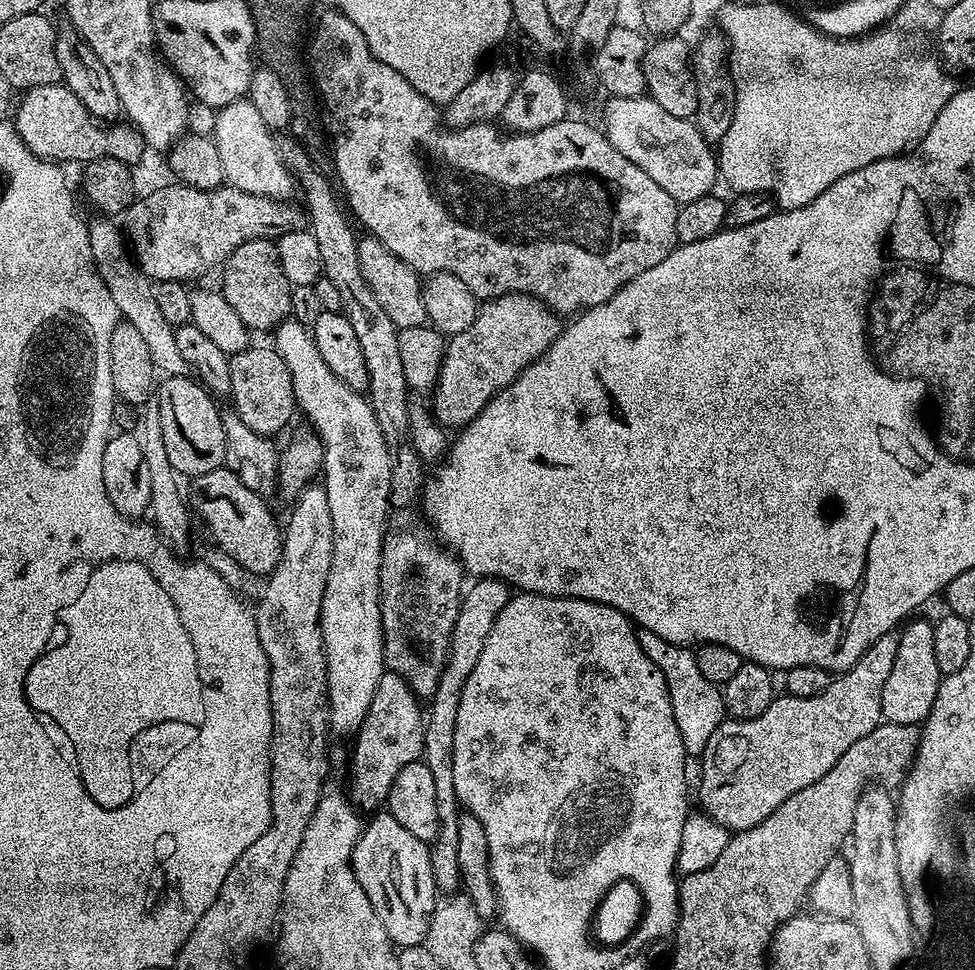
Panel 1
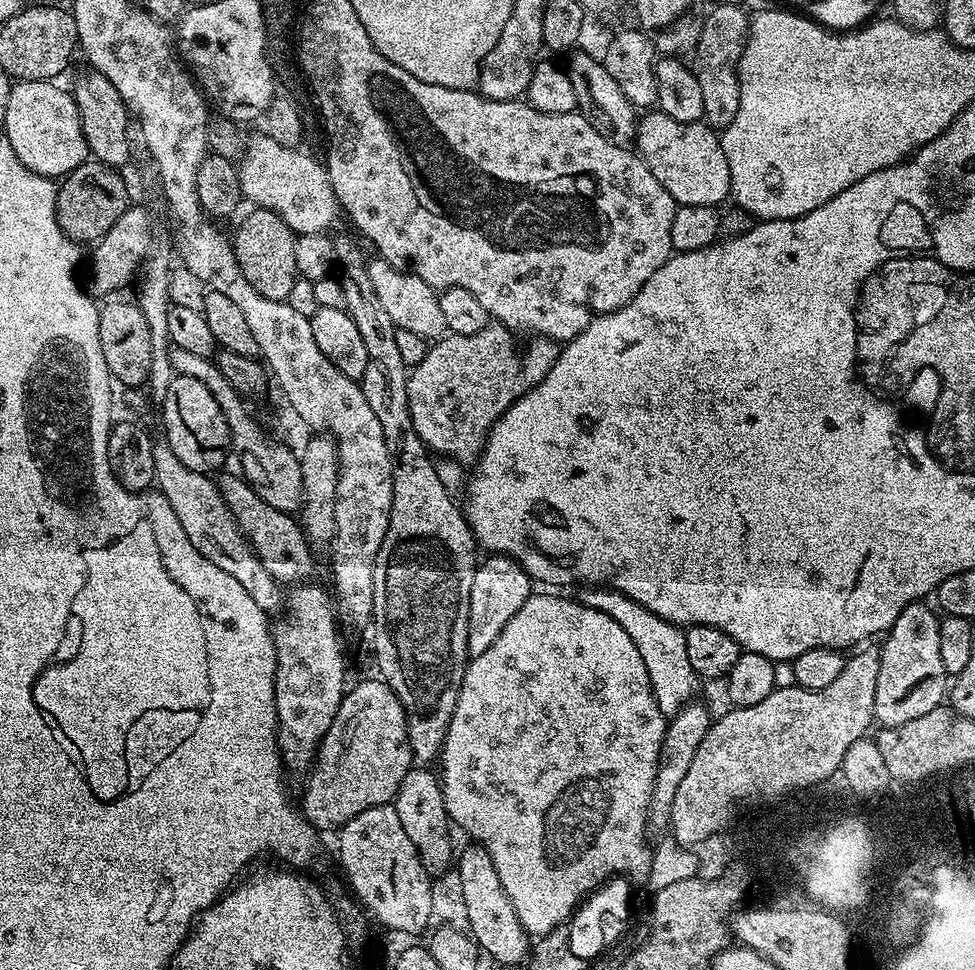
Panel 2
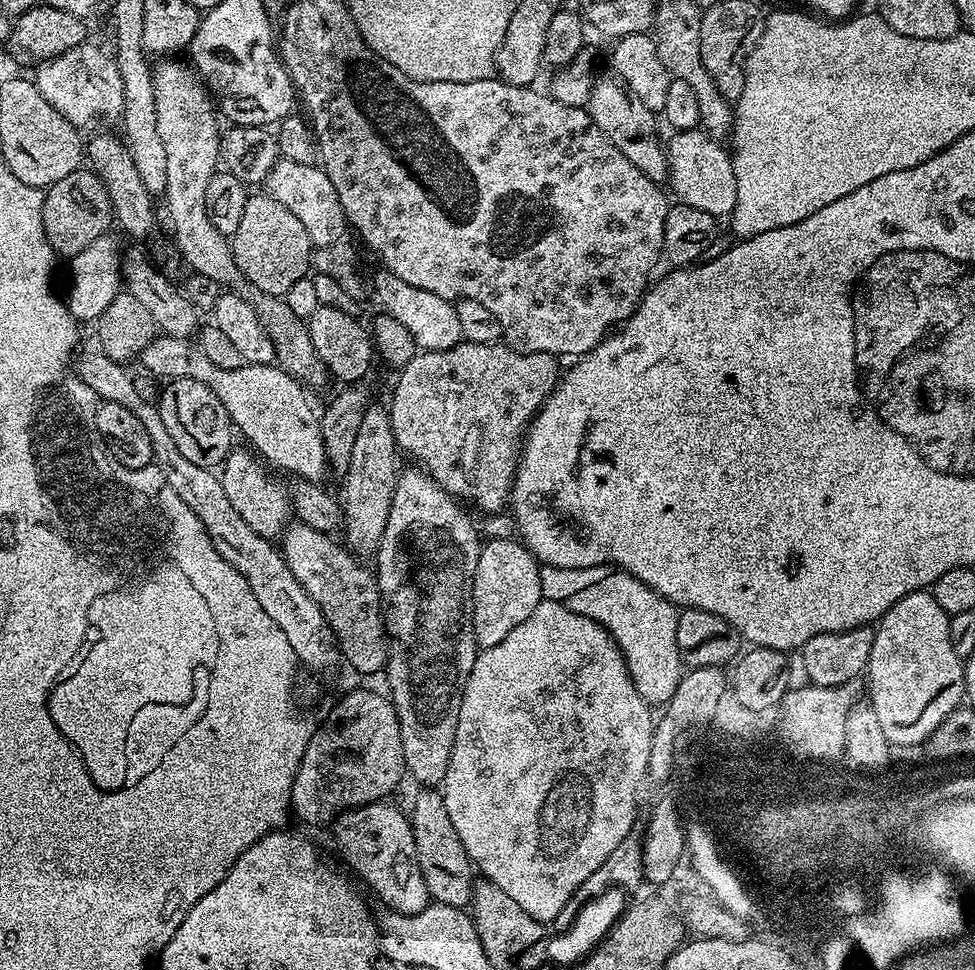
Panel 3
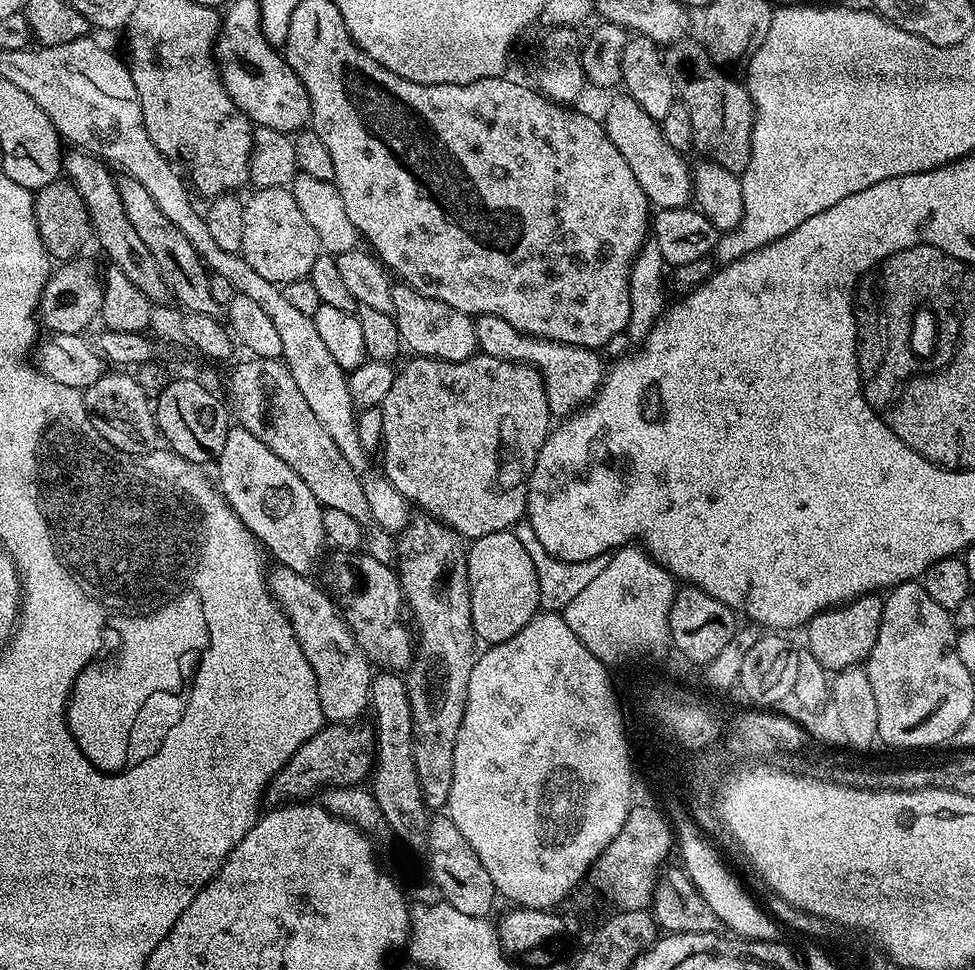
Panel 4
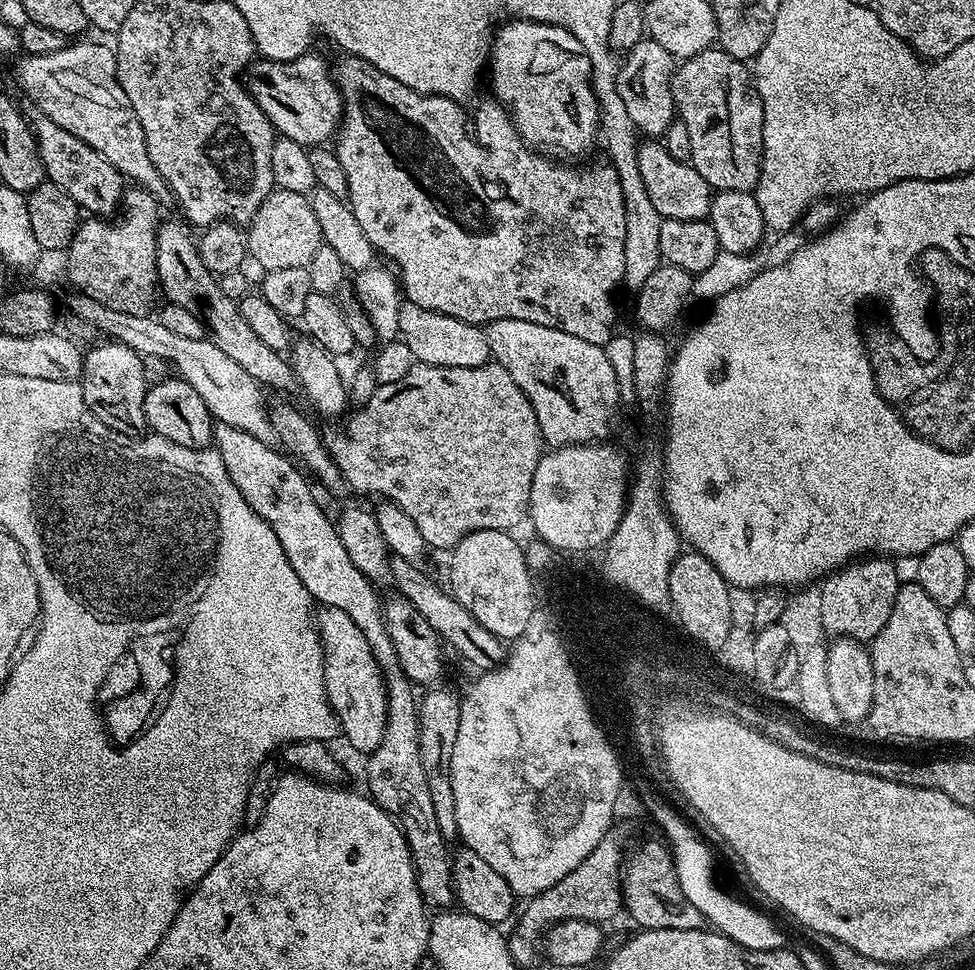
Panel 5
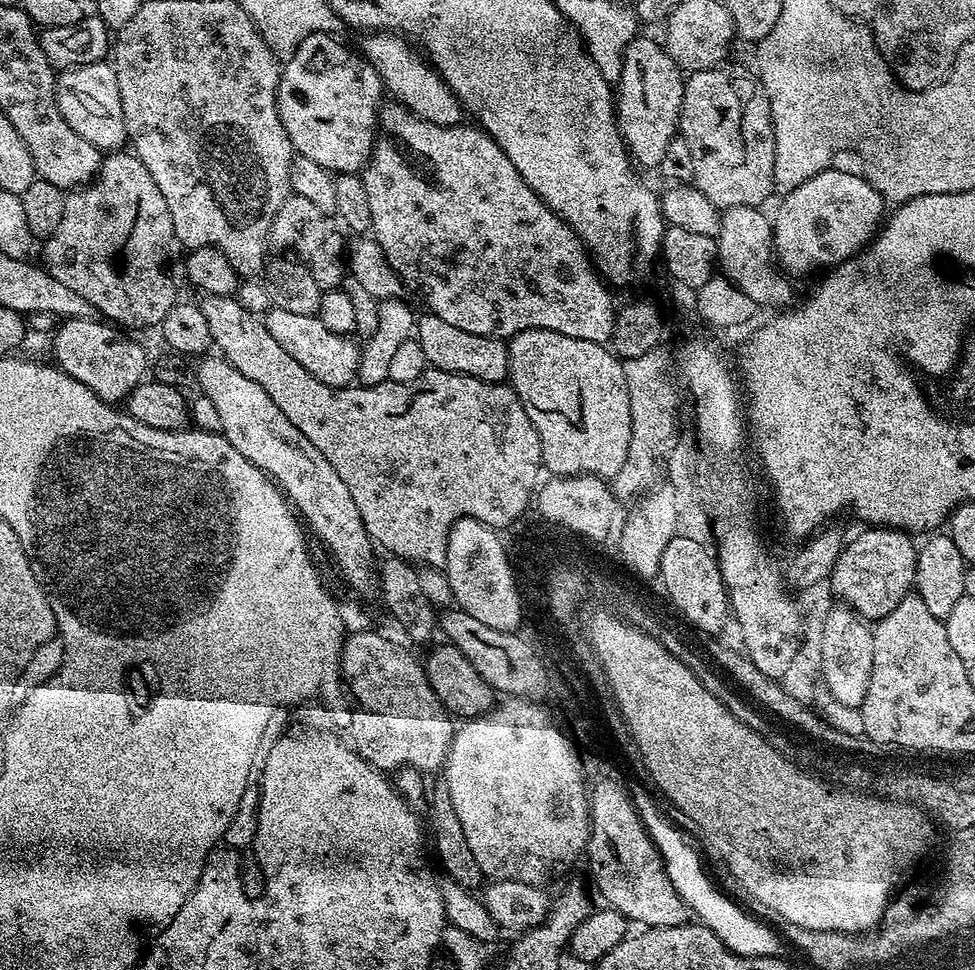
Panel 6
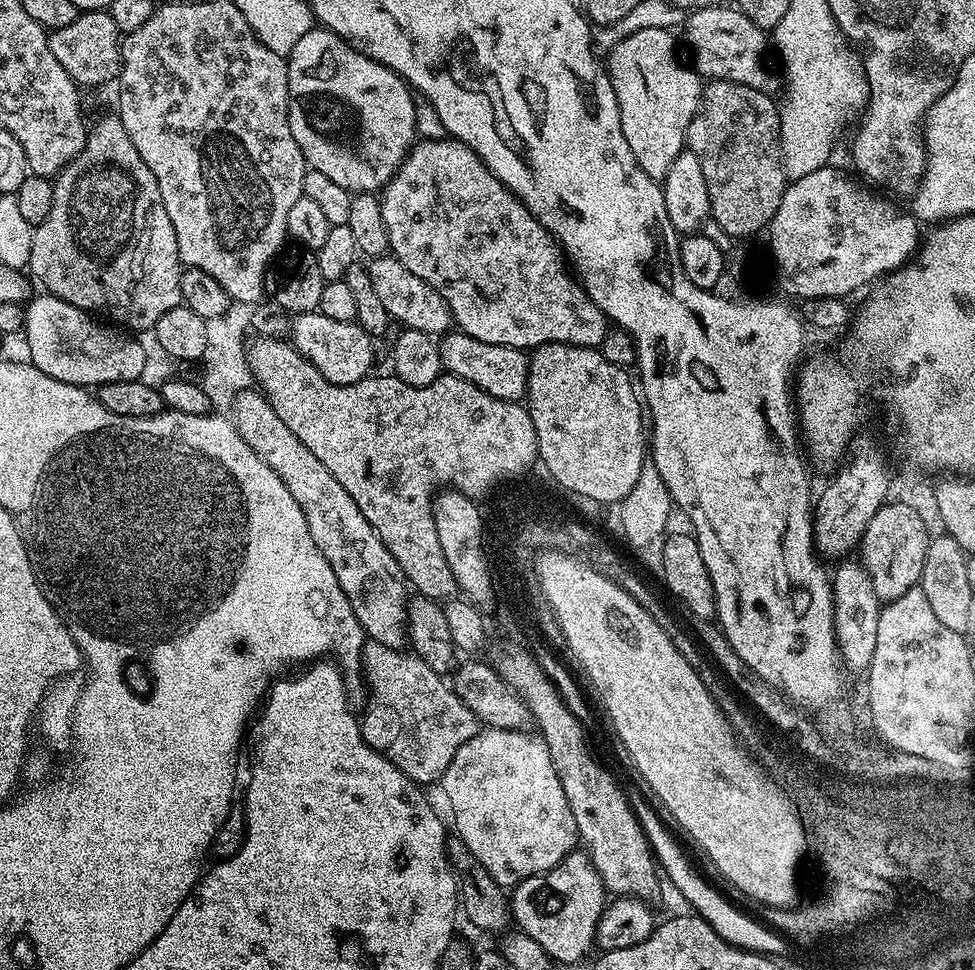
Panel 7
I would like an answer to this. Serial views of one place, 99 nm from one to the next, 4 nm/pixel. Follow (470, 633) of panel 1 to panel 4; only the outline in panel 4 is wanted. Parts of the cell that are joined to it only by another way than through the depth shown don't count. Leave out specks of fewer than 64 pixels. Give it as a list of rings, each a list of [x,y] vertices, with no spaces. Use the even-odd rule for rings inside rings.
[[[512,530],[498,534],[486,534],[482,538],[471,541],[467,545],[467,550],[472,629],[476,632],[477,641],[488,646],[501,644],[506,642],[506,638],[514,638],[514,634],[518,634],[522,626],[526,626],[534,619],[540,608],[538,574],[534,574],[534,562],[530,562],[530,554],[526,554],[522,542],[518,542],[516,533]]]

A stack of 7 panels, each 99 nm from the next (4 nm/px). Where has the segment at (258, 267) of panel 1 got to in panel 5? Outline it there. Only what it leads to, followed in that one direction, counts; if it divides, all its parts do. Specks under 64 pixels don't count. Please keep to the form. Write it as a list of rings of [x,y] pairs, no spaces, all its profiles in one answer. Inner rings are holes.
[[[276,188],[258,206],[258,214],[247,225],[246,239],[248,255],[261,264],[264,272],[270,270],[287,270],[294,266],[307,268],[310,258],[321,246],[324,239],[318,226],[318,218],[314,218],[312,201],[305,193]]]

